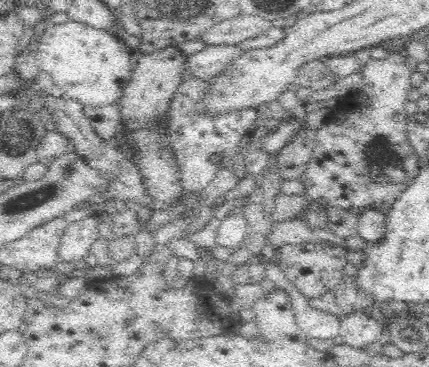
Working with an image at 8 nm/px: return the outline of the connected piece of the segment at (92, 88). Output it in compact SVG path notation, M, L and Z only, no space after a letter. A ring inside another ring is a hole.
M72 20L63 25L46 24L46 30L31 49L39 71L46 71L72 99L90 103L90 106L119 102L136 65L132 52L114 32Z

